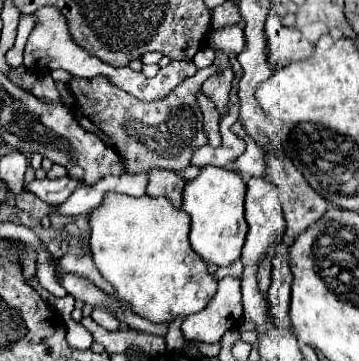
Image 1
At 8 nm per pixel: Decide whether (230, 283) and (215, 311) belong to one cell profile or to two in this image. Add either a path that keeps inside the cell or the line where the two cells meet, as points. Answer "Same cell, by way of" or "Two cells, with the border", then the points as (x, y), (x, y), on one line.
Same cell, by way of (223, 297)

